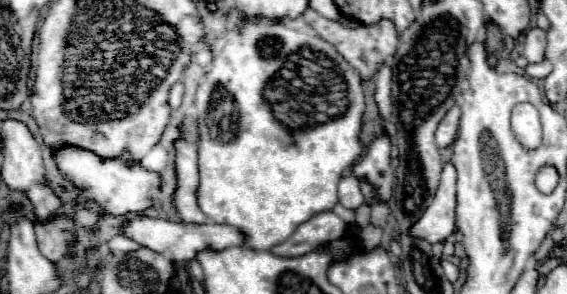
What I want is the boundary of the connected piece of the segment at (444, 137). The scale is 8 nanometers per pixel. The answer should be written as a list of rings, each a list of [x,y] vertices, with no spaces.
[[[454,106],[438,124],[438,130],[436,130],[436,144],[440,148],[446,148],[454,142],[456,134],[458,134],[458,122],[460,122],[460,108]]]

